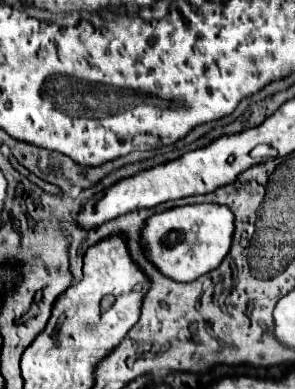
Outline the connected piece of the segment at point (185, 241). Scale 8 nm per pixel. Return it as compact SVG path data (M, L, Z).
M202 203L174 207L152 215L142 231L144 251L148 259L174 281L194 281L200 275L214 271L228 255L234 235L234 215L230 207Z

